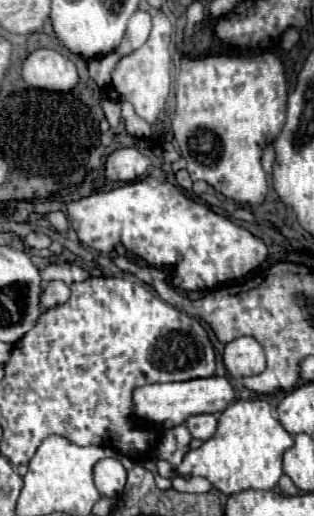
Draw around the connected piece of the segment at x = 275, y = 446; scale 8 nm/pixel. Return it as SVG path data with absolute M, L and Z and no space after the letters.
M260 398L236 400L218 418L216 434L200 448L190 450L176 468L182 476L204 476L224 494L240 490L272 490L282 476L282 454L292 448L294 438L276 420L270 404Z

